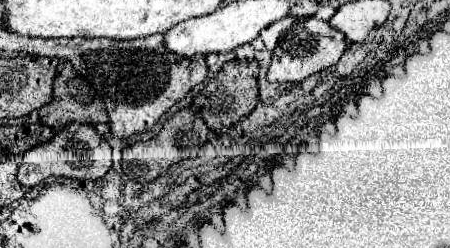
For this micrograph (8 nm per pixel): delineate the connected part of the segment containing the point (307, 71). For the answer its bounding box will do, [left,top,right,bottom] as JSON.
[267,19,347,83]

